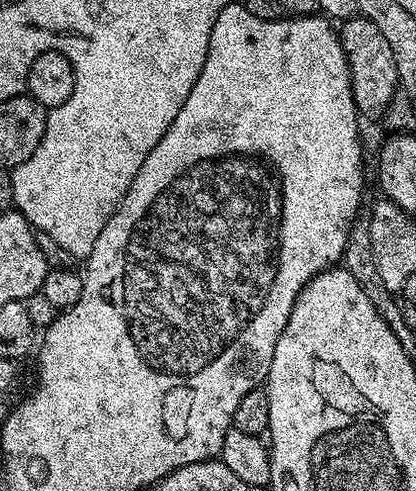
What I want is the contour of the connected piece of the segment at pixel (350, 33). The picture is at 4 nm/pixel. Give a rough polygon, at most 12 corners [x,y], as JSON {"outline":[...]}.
{"outline":[[343,20],[338,34],[357,112],[380,121],[398,89],[378,25]]}

